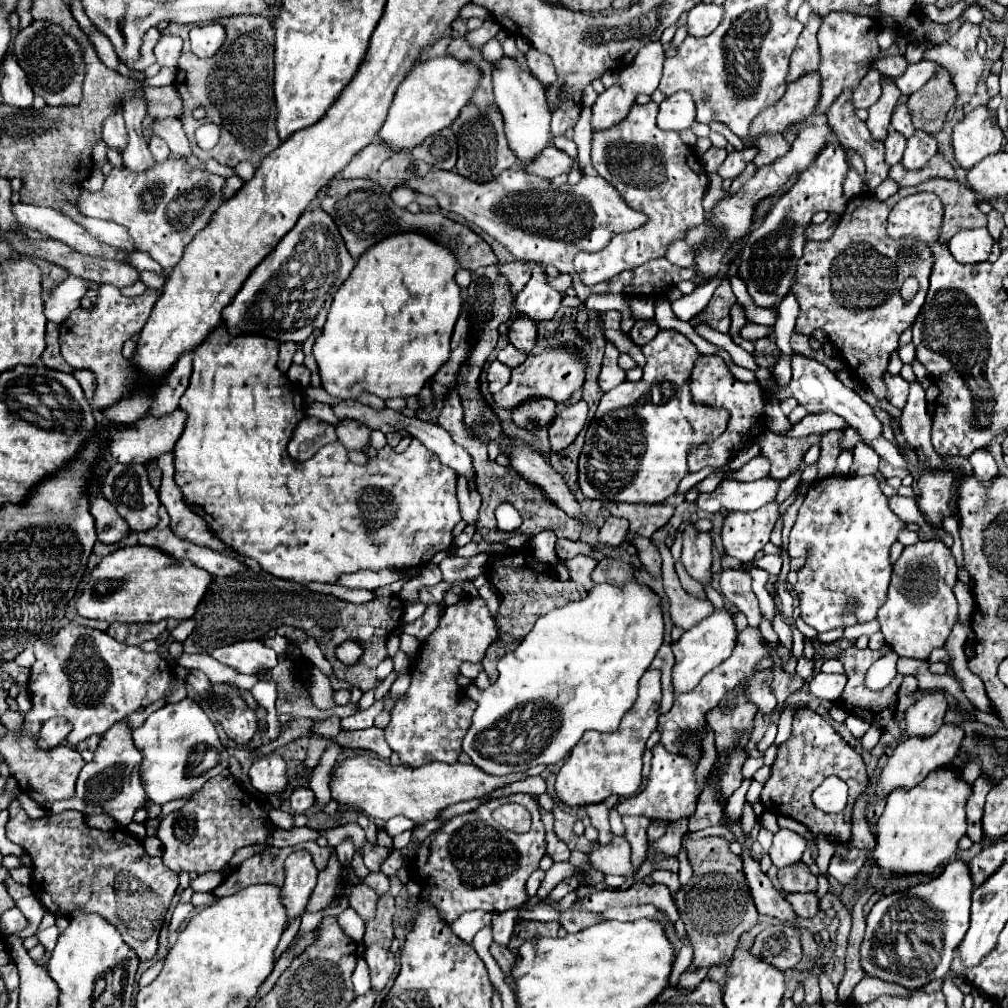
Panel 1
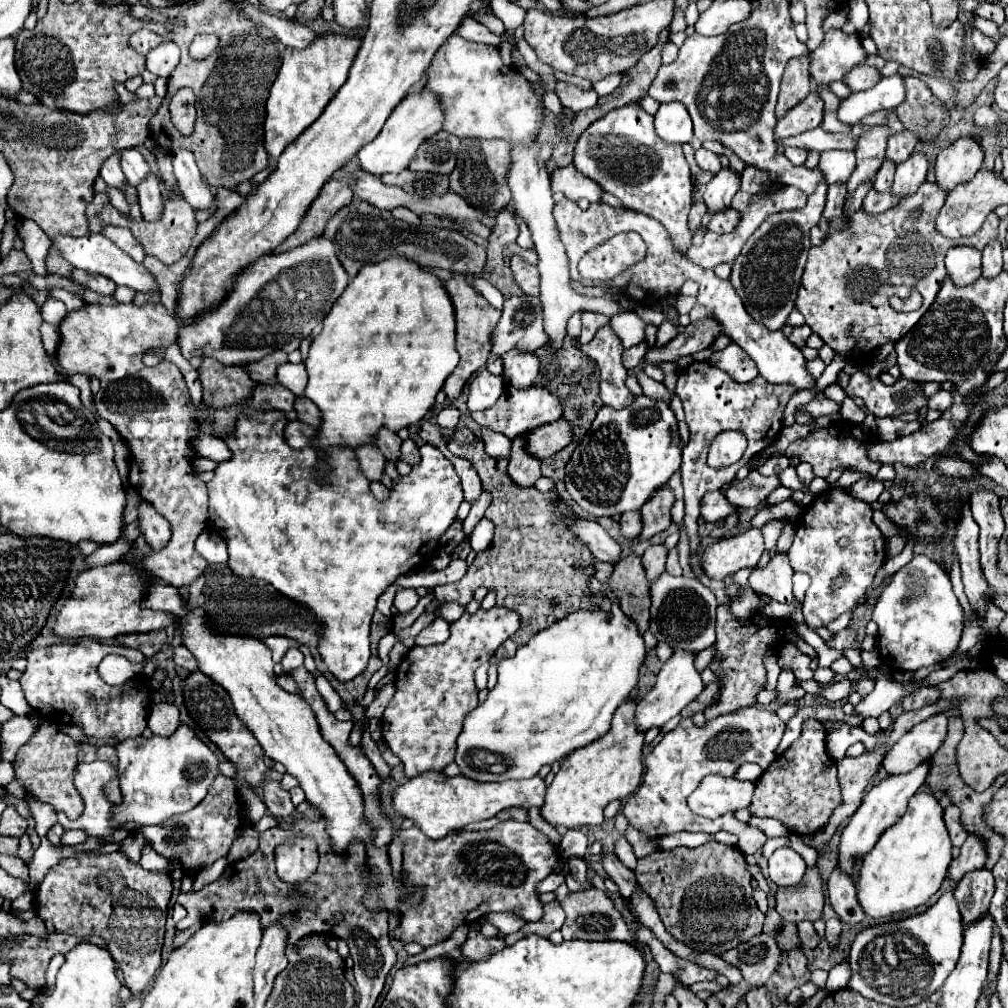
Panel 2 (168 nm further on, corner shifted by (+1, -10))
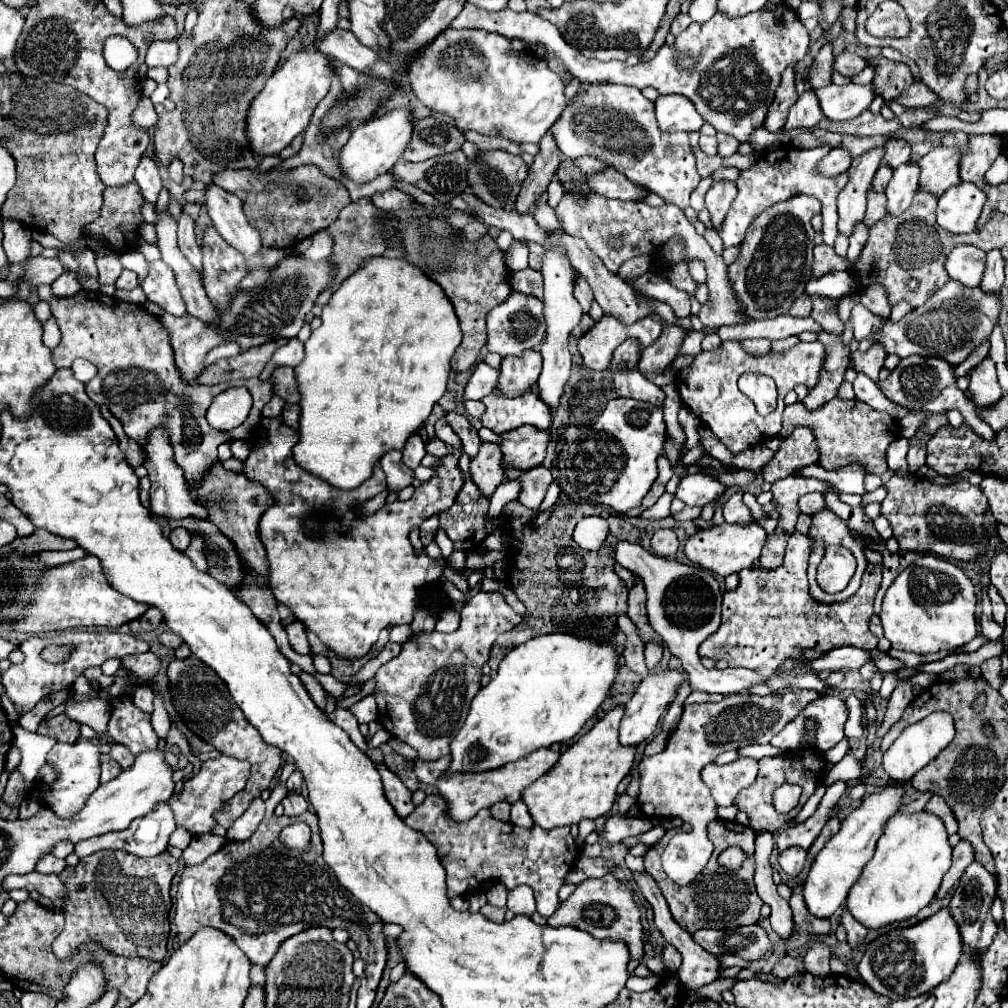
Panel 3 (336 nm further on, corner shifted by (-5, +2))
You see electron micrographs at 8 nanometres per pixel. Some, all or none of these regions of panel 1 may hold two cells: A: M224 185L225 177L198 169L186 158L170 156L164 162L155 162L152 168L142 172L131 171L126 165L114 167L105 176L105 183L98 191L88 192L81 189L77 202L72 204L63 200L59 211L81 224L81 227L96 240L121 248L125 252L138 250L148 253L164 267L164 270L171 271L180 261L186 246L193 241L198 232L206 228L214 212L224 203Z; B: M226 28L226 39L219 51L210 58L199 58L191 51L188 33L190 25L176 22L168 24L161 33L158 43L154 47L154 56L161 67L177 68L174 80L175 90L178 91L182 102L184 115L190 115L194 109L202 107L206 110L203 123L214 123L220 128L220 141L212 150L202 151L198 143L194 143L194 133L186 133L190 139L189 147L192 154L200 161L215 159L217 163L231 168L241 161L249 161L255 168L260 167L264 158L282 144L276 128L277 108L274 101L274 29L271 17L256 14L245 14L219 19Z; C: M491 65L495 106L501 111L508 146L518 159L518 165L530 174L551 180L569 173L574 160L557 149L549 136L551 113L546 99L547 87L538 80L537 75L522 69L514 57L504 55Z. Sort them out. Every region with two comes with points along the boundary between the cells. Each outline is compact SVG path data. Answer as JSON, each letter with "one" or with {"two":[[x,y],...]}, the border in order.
{"A":{"two":[[75,204],[75,207],[85,216],[111,220],[120,224],[127,231],[135,249]]},"B":{"two":[[166,35],[177,35],[181,39],[182,48],[177,67]]},"C":{"two":[[551,144],[548,144],[524,167]]}}

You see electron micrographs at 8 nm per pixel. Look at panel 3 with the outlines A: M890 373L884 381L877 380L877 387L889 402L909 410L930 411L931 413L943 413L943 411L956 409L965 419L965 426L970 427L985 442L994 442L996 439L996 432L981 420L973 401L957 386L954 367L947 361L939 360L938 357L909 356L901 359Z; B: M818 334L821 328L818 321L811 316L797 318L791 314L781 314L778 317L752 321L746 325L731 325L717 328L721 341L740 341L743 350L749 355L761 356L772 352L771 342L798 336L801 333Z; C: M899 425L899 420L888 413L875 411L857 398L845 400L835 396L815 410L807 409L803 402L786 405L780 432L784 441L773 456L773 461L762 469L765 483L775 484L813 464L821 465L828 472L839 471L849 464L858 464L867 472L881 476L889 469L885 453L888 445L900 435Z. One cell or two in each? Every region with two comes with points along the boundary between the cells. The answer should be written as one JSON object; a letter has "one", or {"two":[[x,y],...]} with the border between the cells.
{"A":"one","B":{"two":[[740,341],[747,337],[763,337],[771,341]]},"C":{"two":[[784,438],[797,426],[806,426],[814,436],[817,445],[818,463]]}}

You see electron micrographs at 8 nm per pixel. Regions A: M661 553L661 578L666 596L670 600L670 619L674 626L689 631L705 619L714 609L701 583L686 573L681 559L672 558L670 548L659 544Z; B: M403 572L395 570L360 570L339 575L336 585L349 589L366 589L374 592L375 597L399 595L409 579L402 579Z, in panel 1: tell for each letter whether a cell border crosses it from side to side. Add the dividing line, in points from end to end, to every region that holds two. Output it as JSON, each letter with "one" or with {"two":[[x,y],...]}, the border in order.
{"A":{"two":[[675,561],[673,569],[682,587],[696,598],[706,598]]},"B":{"two":[[401,578],[375,588],[372,591]]}}

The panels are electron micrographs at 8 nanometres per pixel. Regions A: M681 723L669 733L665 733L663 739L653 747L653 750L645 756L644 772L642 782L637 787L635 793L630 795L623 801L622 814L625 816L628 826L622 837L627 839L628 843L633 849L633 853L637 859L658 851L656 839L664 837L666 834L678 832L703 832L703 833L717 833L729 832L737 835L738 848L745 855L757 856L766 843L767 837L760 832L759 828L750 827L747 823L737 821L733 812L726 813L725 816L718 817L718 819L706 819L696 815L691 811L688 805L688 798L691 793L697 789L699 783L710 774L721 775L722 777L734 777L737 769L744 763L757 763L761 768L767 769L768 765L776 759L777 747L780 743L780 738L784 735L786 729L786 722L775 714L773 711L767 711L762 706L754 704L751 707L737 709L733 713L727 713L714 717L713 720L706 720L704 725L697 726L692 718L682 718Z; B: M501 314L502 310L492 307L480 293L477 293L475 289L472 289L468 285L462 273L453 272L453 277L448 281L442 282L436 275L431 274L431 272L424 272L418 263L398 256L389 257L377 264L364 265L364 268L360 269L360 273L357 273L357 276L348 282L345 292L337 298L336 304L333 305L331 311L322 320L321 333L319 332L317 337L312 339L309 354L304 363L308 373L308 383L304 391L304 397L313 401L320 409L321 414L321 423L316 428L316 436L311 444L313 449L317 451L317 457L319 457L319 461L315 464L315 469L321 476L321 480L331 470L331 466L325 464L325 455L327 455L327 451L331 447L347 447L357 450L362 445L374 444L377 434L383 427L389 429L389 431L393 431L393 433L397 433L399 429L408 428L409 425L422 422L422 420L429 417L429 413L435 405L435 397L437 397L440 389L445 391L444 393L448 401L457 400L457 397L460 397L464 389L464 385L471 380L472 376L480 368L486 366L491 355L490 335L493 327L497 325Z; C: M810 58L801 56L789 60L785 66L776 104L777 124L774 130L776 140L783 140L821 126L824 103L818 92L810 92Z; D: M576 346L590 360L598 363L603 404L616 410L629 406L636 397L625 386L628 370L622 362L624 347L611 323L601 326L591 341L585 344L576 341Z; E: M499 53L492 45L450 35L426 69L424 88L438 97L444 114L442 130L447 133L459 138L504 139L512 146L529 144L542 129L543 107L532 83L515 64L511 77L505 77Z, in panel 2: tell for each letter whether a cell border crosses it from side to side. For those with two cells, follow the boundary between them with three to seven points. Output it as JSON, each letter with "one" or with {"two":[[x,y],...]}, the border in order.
{"A":{"two":[[628,824],[642,832],[655,839]]},"B":{"two":[[443,282],[442,286],[454,311],[454,342],[459,359],[444,380],[442,388]]},"C":{"two":[[809,91],[794,105],[778,120]]},"D":"one","E":"one"}

